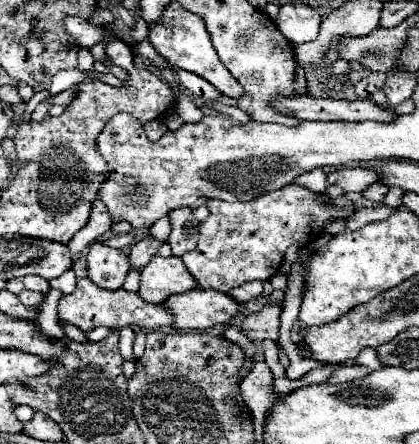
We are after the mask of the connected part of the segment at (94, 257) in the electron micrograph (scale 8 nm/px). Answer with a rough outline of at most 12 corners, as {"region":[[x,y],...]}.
{"region":[[96,242],[88,250],[88,278],[120,290],[128,254]]}

